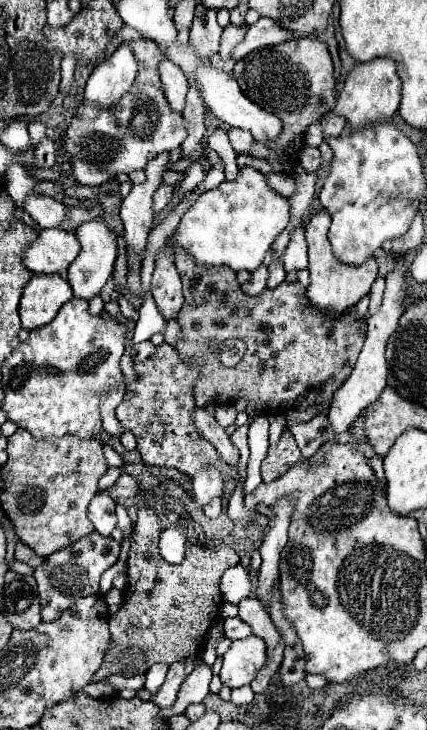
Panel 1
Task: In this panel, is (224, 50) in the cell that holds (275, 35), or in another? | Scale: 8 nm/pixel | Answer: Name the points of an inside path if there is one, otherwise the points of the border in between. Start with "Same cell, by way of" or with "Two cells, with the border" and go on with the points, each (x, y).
Two cells, with the border (232, 58), (232, 52), (235, 50), (235, 47), (243, 40), (246, 30), (248, 29), (248, 26)

